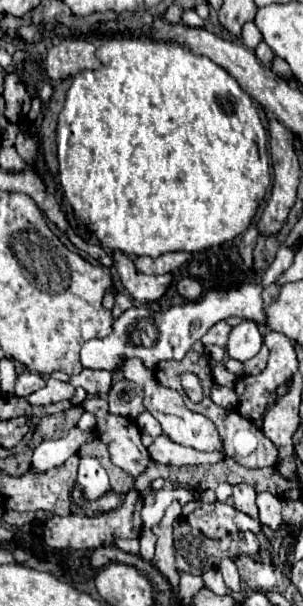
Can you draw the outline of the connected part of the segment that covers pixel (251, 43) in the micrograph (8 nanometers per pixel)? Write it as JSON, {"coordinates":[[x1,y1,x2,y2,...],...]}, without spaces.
{"coordinates":[[248,21,248,23,242,27,242,43,244,43,248,49,254,49,260,41,262,41,262,33,260,33,258,27,254,25,254,21]]}

